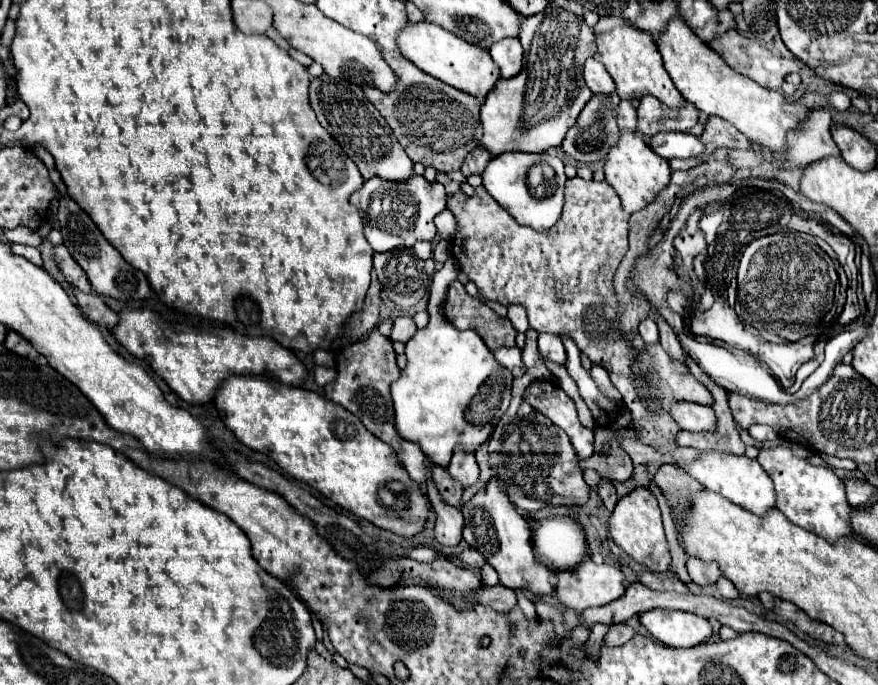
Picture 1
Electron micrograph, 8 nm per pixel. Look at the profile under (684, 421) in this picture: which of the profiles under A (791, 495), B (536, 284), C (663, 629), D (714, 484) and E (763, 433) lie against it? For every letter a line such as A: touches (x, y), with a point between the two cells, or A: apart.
A: apart
B: touches (684, 401)
C: apart
D: apart
E: apart

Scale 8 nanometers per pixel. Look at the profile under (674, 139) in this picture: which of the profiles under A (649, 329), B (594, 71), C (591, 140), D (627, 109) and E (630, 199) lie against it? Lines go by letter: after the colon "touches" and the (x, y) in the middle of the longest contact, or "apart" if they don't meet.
A: apart
B: apart
C: apart
D: apart
E: touches (656, 153)

